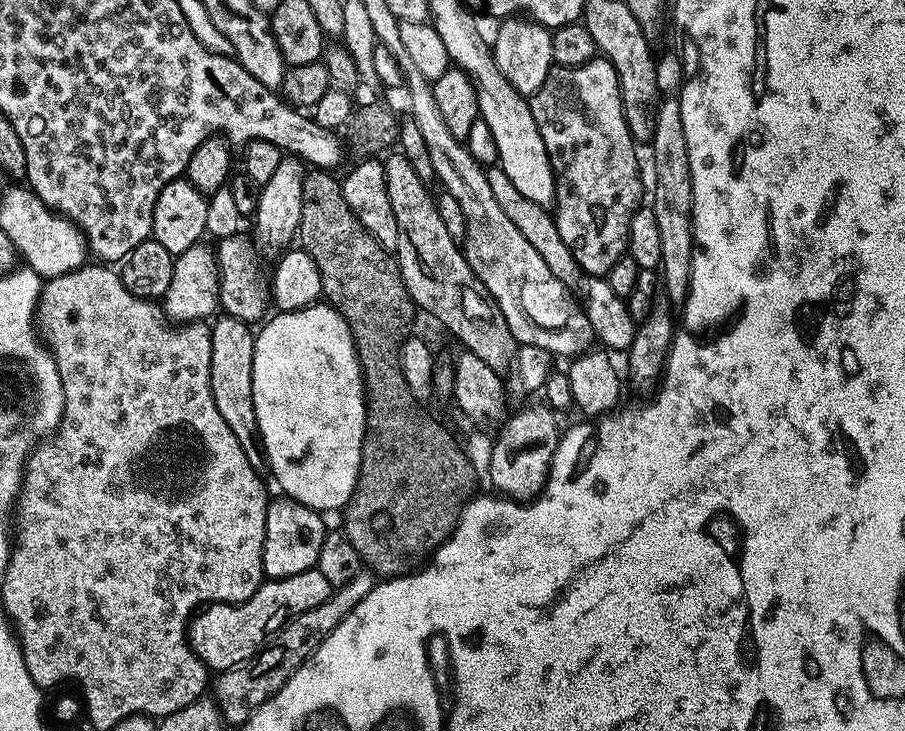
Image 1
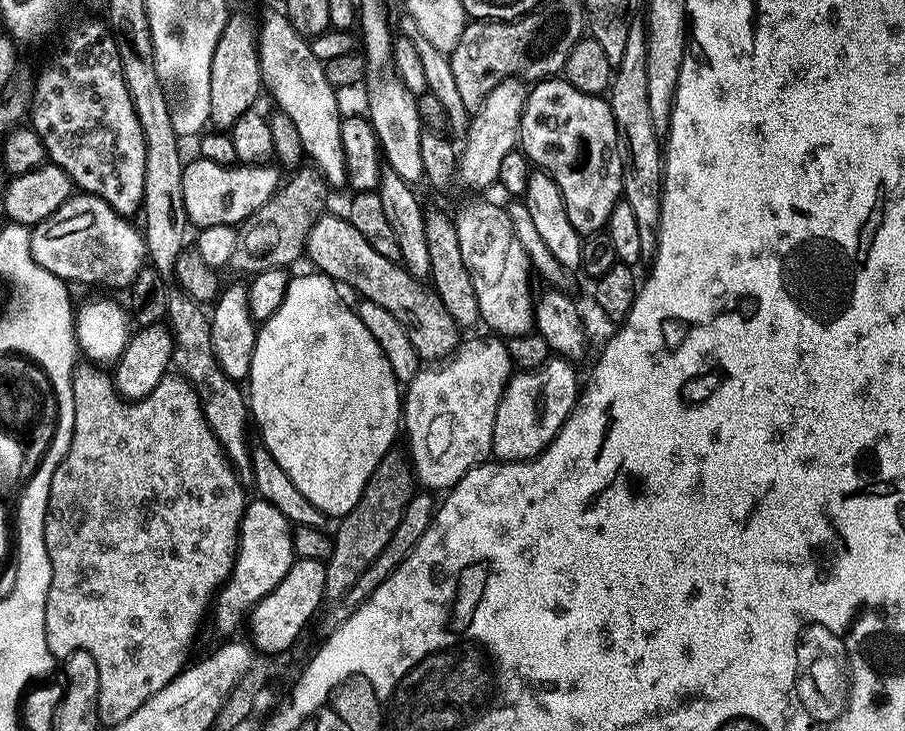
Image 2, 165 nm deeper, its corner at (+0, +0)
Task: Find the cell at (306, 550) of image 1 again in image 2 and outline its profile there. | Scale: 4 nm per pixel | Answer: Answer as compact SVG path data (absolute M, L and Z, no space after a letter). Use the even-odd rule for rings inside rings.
M259 498L253 499L245 507L244 516L240 519L240 545L236 548L236 567L232 569L230 578L222 585L218 595L214 600L214 616L216 612L216 632L222 638L235 637L236 631L240 627L245 627L246 621L251 617L253 610L265 600L274 590L278 590L278 586L282 586L282 582L286 578L286 574L290 574L292 567L296 565L298 559L294 550L294 542L292 541L292 533L294 525L278 510L277 506L272 506L270 502Z

